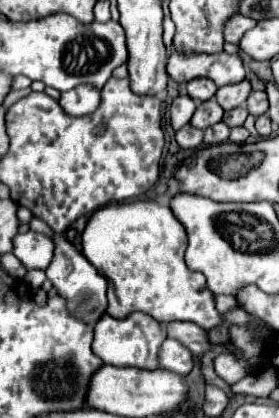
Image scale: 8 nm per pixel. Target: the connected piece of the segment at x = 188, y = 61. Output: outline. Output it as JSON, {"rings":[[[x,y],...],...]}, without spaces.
{"rings":[[[172,52],[172,58],[166,66],[168,74],[178,82],[190,82],[194,78],[210,78],[216,86],[236,84],[244,80],[244,66],[238,54],[214,54],[214,56],[180,56],[178,52]]]}

